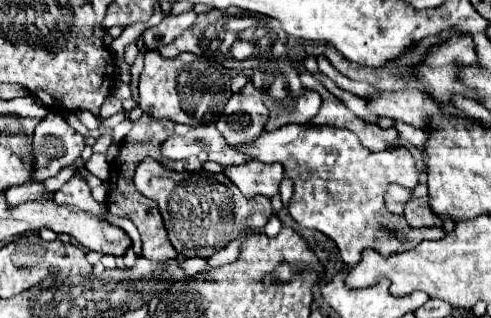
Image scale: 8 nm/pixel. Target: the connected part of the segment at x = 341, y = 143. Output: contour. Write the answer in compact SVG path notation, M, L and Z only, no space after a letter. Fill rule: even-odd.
M285 125L277 131L263 133L253 141L253 145L245 145L241 149L243 153L251 155L257 161L263 163L281 163L285 169L285 177L293 181L293 197L289 201L289 213L291 217L307 229L317 229L325 233L329 239L333 239L341 251L341 259L347 265L355 265L361 259L361 251L365 247L377 249L379 253L401 253L409 251L415 245L419 245L423 239L441 239L445 237L443 229L429 227L429 229L415 229L411 227L405 217L393 215L385 207L385 193L389 185L401 185L401 187L415 187L419 179L419 169L415 165L415 159L407 147L387 149L379 153L371 153L353 131L337 129L337 127L317 127L317 125Z

